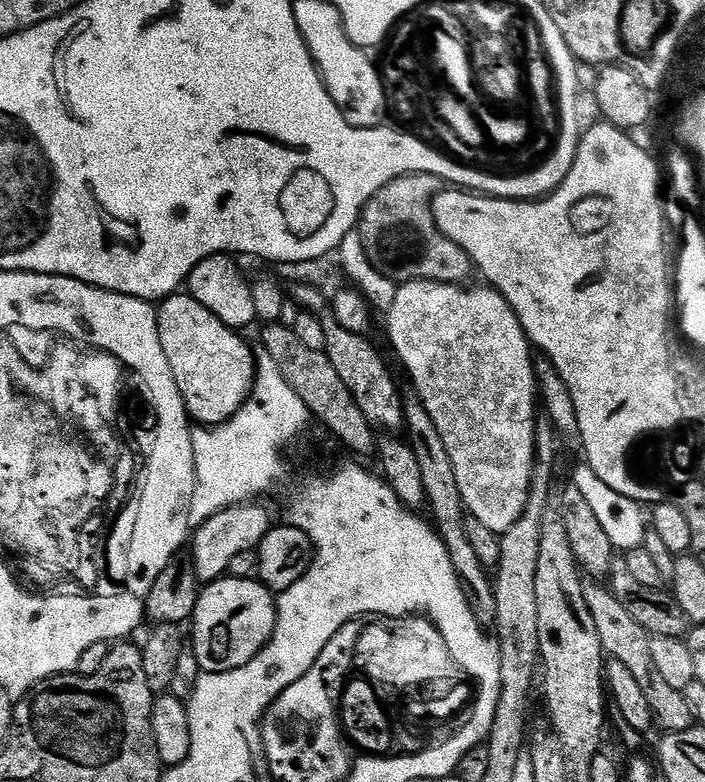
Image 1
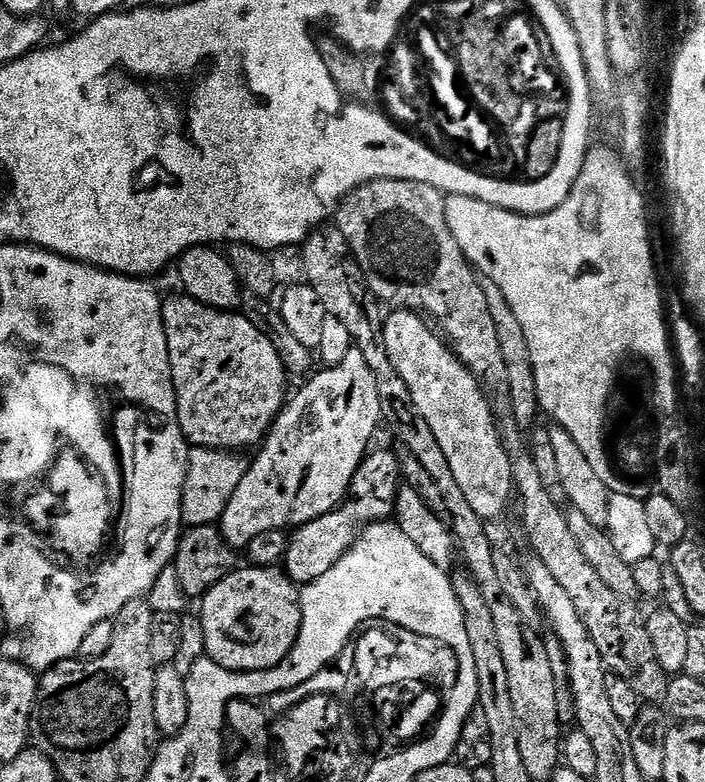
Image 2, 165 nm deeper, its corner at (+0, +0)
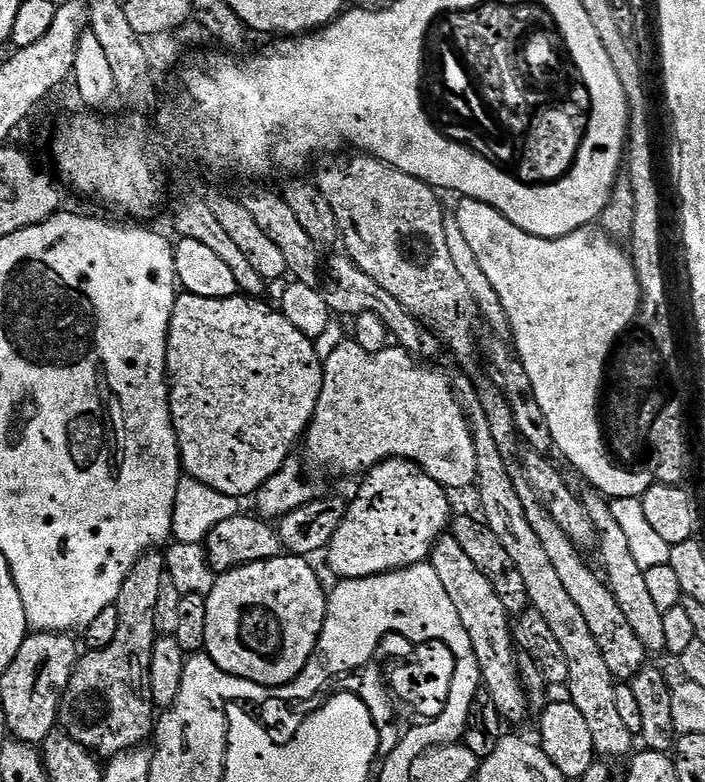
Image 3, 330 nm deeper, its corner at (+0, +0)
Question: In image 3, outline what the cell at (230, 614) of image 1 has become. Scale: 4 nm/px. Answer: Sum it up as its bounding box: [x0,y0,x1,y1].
[203,554,328,688]

